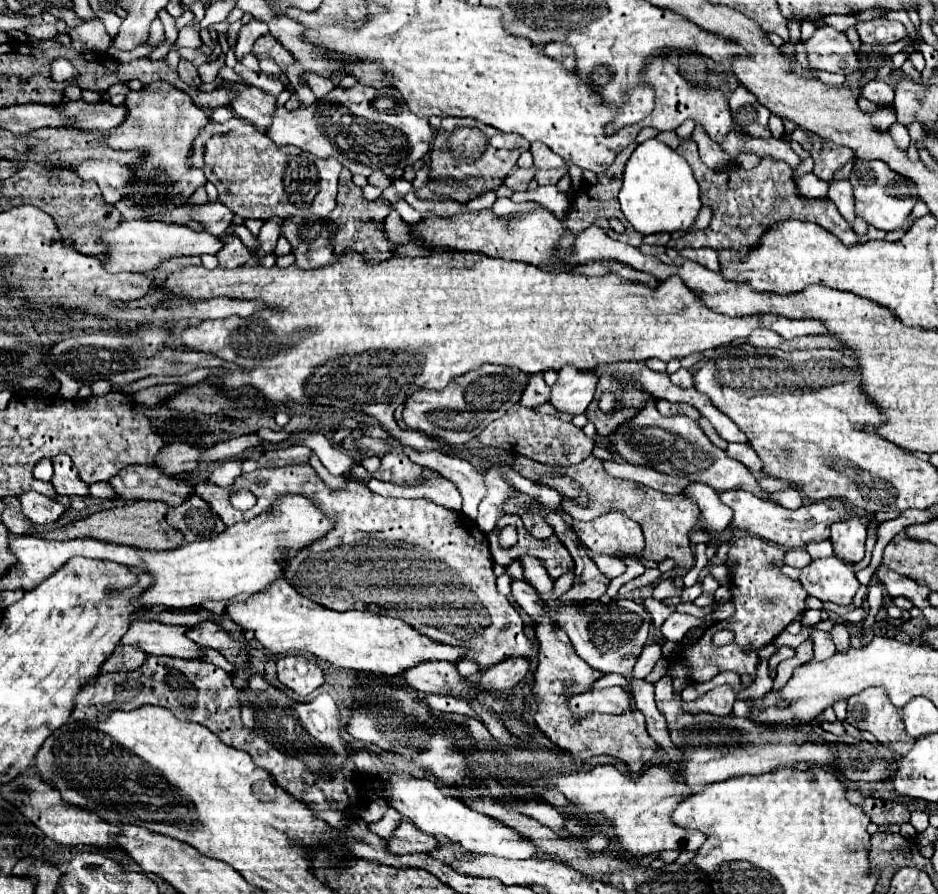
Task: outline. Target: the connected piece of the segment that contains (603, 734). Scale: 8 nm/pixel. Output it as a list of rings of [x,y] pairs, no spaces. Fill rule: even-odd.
[[[544,617],[542,621],[538,621],[534,625],[534,631],[536,631],[536,639],[540,643],[540,649],[538,649],[538,669],[536,669],[536,675],[534,675],[534,693],[538,695],[538,713],[536,713],[536,727],[558,747],[558,749],[564,749],[564,751],[570,751],[574,759],[590,759],[594,755],[600,755],[600,753],[608,753],[608,755],[614,755],[618,757],[620,761],[624,761],[630,769],[630,773],[638,773],[640,767],[654,755],[656,751],[656,743],[654,739],[650,739],[650,735],[646,733],[646,727],[644,727],[644,715],[640,711],[627,710],[621,715],[588,715],[586,719],[582,721],[574,721],[570,717],[570,711],[562,705],[564,699],[562,695],[576,695],[576,693],[584,693],[590,689],[590,685],[602,677],[600,671],[592,669],[590,665],[586,665],[586,661],[582,661],[576,653],[574,653],[574,647],[570,645],[570,639],[566,637],[566,633],[562,633],[562,629],[558,625],[554,625],[548,617]]]

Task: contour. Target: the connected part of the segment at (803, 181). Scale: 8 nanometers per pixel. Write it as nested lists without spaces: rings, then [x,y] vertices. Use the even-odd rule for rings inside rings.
[[[814,173],[794,177],[794,183],[804,197],[828,197],[828,183],[818,179]]]

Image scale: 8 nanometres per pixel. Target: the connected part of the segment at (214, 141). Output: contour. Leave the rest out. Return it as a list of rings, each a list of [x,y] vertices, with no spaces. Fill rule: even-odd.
[[[234,117],[226,123],[208,121],[194,141],[192,165],[200,167],[218,189],[218,199],[242,219],[270,219],[316,215],[326,217],[336,207],[336,187],[342,165],[336,159],[318,159],[298,147],[274,145],[266,133]]]

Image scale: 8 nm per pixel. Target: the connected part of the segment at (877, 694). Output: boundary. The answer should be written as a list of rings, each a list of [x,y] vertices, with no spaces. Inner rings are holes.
[[[866,689],[848,699],[846,721],[860,731],[868,731],[876,737],[878,743],[890,747],[898,755],[904,755],[910,745],[888,745],[888,743],[906,743],[910,737],[904,733],[900,711],[890,705],[890,699],[884,695],[884,689]]]

